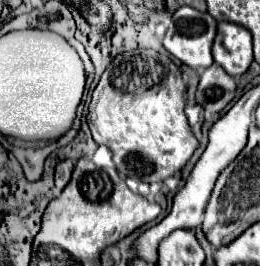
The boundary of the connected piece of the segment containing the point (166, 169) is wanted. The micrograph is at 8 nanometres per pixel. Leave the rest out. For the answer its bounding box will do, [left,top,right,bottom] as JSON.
[88,50,198,184]

